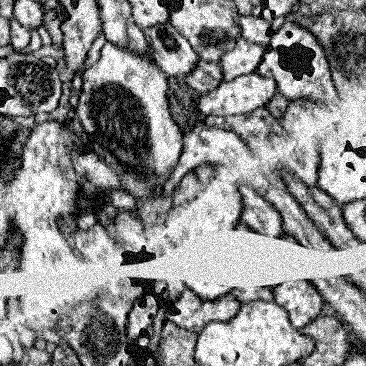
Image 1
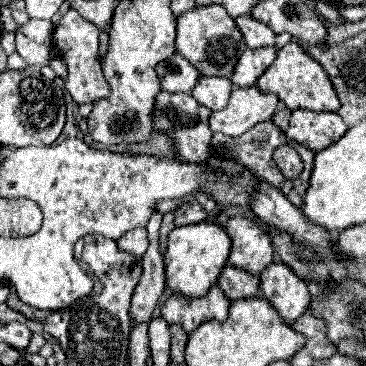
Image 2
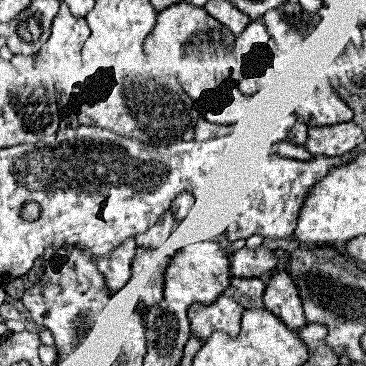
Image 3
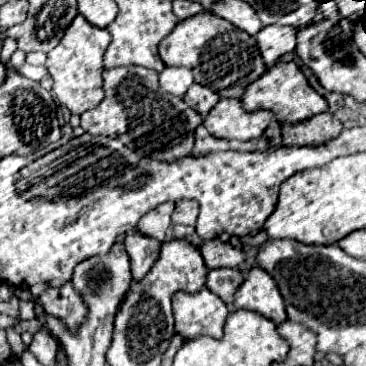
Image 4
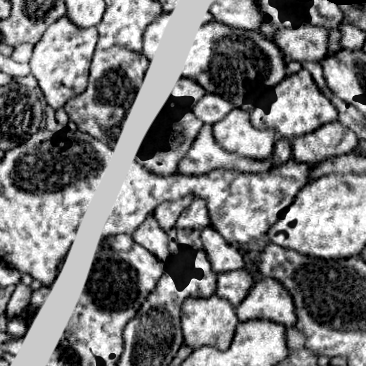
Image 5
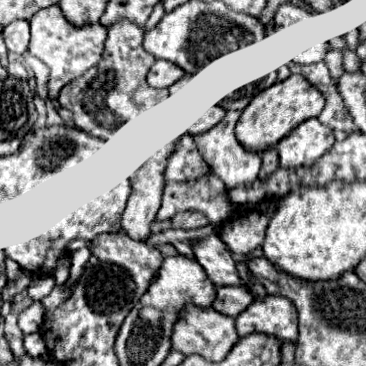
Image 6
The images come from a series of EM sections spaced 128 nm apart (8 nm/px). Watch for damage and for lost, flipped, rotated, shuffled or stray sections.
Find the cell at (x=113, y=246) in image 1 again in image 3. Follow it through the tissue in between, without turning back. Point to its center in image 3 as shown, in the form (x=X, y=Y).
(x=87, y=318)

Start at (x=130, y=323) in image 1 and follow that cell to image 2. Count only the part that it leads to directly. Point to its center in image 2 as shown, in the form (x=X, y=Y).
(x=144, y=300)

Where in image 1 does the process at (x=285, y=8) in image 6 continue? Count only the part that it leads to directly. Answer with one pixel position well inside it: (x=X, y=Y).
(x=244, y=59)

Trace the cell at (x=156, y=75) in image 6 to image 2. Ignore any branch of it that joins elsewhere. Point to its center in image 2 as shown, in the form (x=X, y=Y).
(x=177, y=75)

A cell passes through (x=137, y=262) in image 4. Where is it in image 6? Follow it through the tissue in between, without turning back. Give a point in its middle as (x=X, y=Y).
(x=114, y=101)

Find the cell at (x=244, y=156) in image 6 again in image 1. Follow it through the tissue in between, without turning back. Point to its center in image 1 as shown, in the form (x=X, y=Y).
(x=249, y=92)

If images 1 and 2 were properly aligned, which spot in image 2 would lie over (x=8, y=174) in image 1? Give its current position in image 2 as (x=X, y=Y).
(x=16, y=201)

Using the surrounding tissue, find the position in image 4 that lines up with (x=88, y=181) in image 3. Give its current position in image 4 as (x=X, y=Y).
(x=87, y=186)

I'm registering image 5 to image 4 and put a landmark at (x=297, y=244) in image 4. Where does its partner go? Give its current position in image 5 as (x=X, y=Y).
(x=312, y=252)

